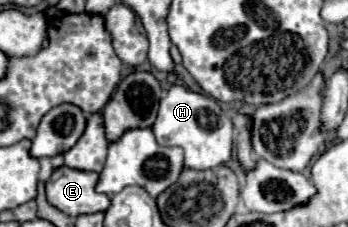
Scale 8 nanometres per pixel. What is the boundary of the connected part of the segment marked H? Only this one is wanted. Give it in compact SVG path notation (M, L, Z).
M171 86L165 98L159 102L159 114L151 126L155 140L161 146L181 146L185 152L185 168L207 170L225 164L231 158L233 146L233 122L219 108L217 100L197 94L185 86Z

